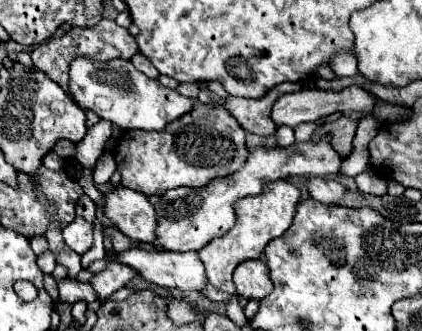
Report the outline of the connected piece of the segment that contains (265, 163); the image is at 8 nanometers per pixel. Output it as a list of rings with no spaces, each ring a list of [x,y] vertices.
[[[322,135],[320,141],[302,141],[294,143],[290,147],[254,147],[248,151],[248,159],[244,165],[234,171],[230,177],[216,177],[202,189],[190,189],[190,187],[178,187],[170,189],[162,195],[160,203],[156,203],[158,213],[158,241],[154,245],[160,245],[168,251],[200,251],[210,243],[216,235],[226,233],[234,227],[236,213],[234,205],[242,197],[252,197],[262,193],[264,185],[278,179],[288,179],[294,175],[310,175],[310,177],[334,177],[340,173],[342,157],[334,151],[330,137]]]

